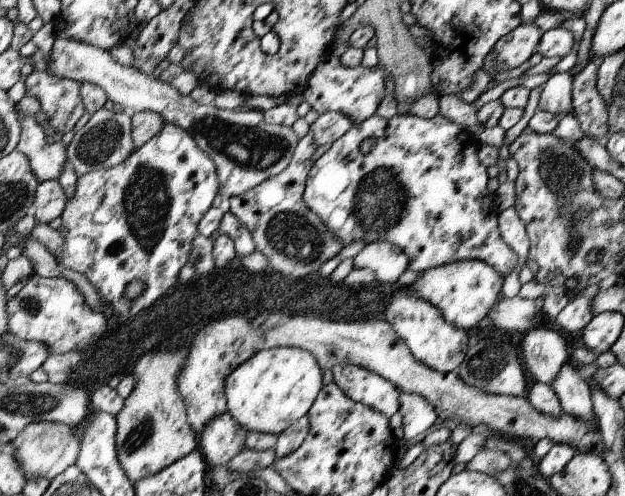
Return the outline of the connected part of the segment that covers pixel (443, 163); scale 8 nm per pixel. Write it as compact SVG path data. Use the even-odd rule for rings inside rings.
M411 113L395 114L390 119L373 114L369 119L353 126L346 134L336 139L331 147L325 151L324 155L311 166L311 171L306 177L306 186L304 187L304 203L323 220L323 223L326 223L326 226L334 233L335 240L341 240L345 246L357 239L365 239L366 245L379 240L390 241L397 247L400 247L403 253L407 255L409 258L408 269L411 269L411 271L420 272L427 268L458 262L459 260L481 260L488 263L503 277L507 277L517 265L518 257L513 249L503 241L499 231L498 215L500 212L496 207L497 199L495 194L492 194L487 189L486 183L489 181L487 170L477 157L481 144L482 141L479 136L464 130L456 123L443 117L440 113L431 119L425 119ZM365 137L375 137L377 139L375 147L367 155L363 155L359 151L359 143Z

